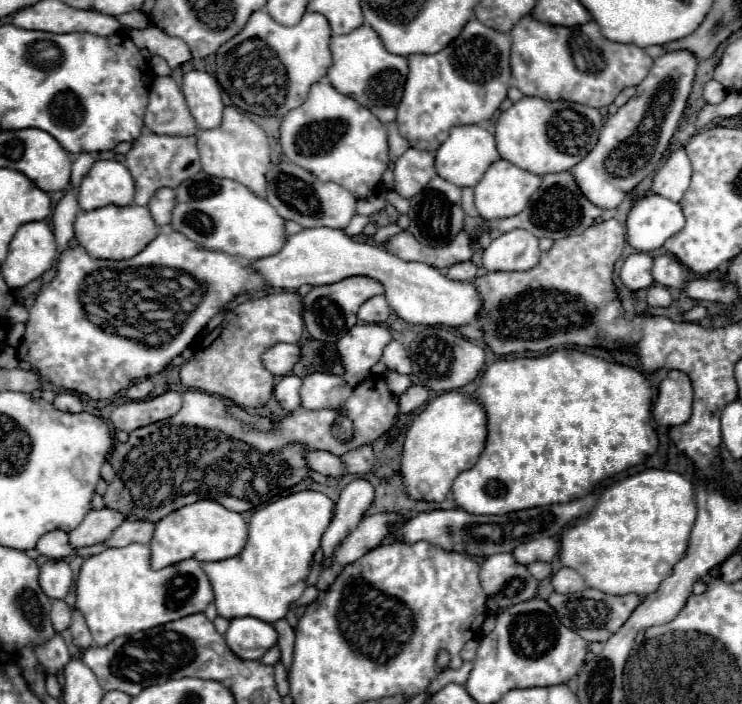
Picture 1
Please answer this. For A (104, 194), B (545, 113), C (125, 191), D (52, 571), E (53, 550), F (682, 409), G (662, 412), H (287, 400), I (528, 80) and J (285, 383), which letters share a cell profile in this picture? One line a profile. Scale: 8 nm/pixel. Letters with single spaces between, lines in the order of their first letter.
A C
B
D
E
F G
H J
I

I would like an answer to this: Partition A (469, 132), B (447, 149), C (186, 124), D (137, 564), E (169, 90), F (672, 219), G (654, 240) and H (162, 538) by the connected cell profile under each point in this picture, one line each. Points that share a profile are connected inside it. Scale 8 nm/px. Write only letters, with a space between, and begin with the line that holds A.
A B
C E
D
F G
H

